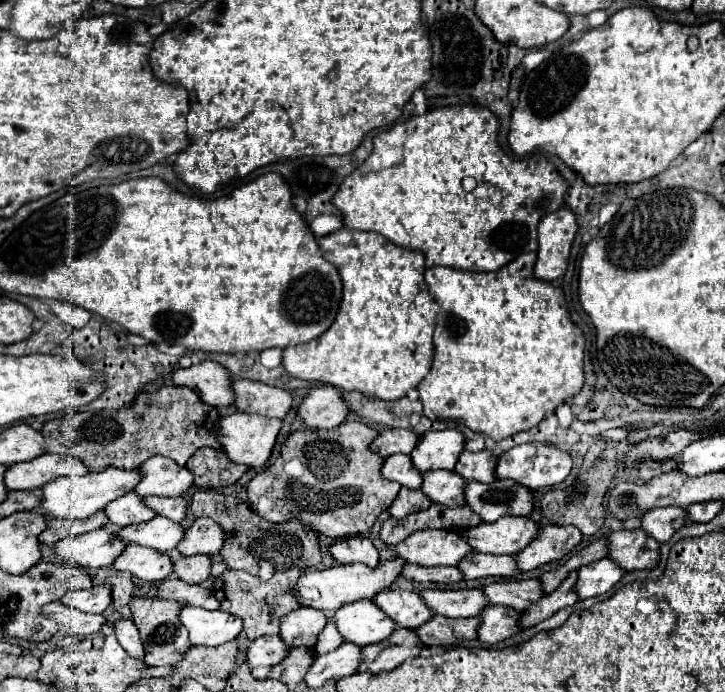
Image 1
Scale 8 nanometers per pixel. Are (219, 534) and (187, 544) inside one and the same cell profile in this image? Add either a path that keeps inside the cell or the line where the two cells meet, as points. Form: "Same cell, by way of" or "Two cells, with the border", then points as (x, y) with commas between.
Same cell, by way of (214, 537)

